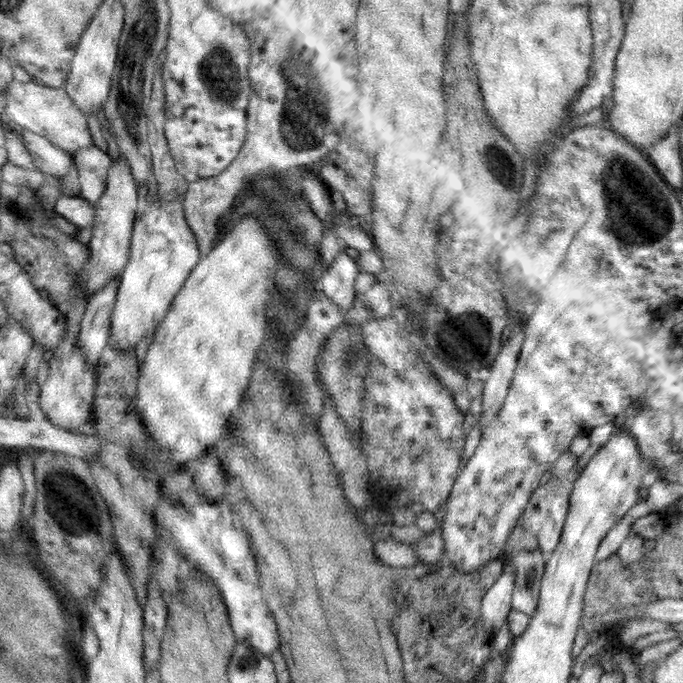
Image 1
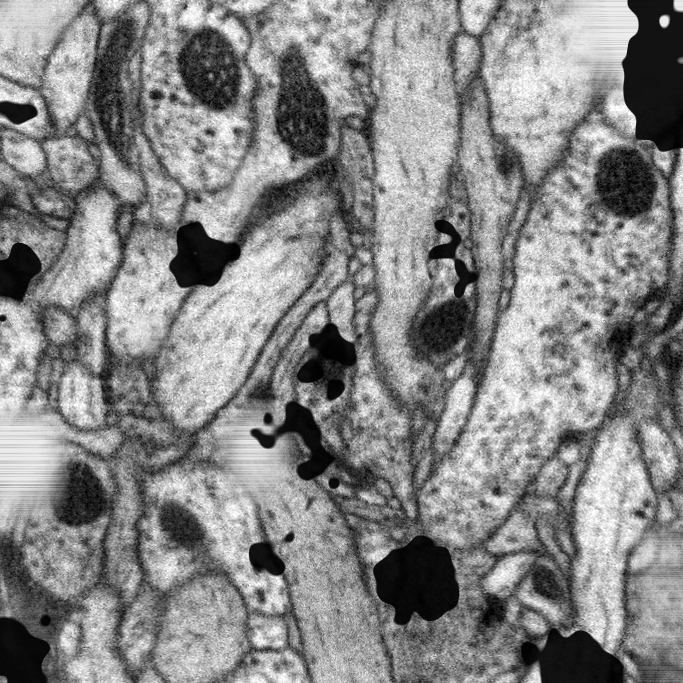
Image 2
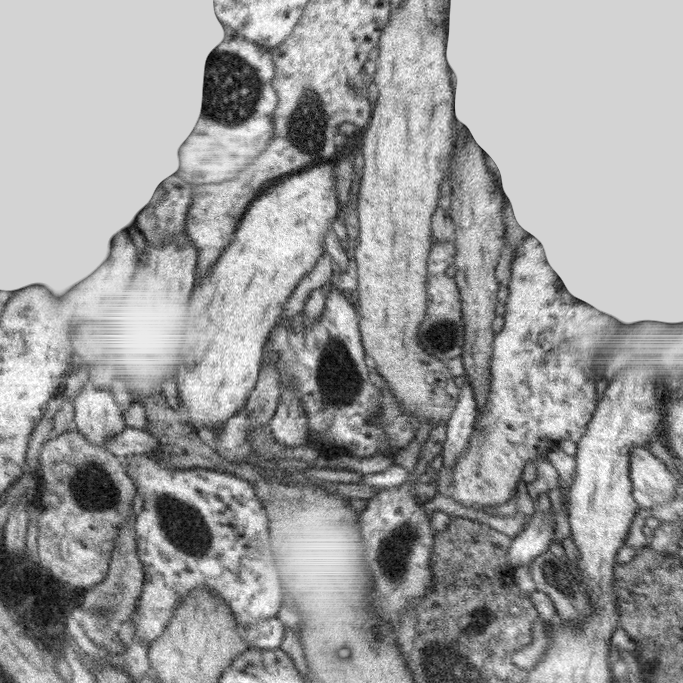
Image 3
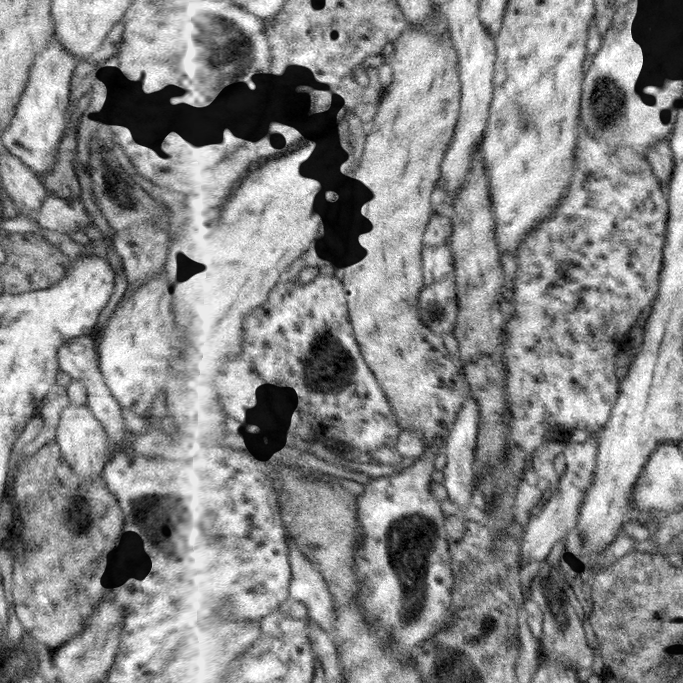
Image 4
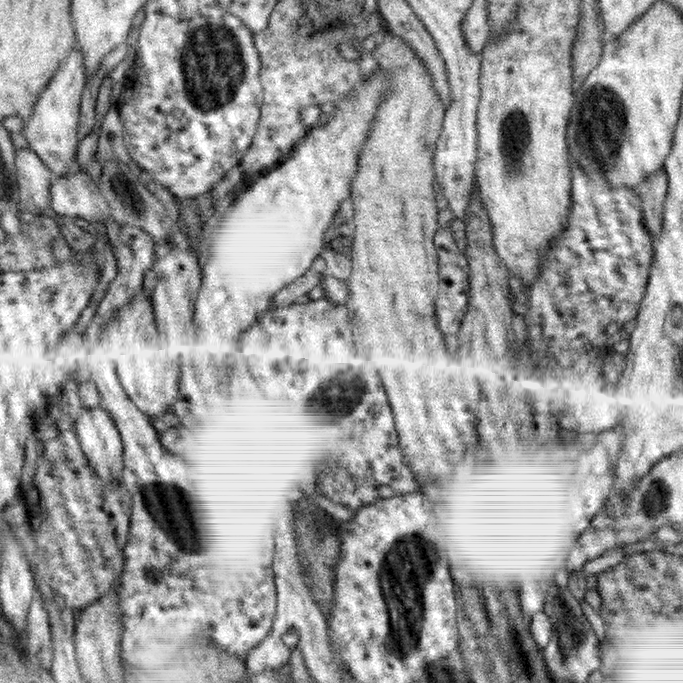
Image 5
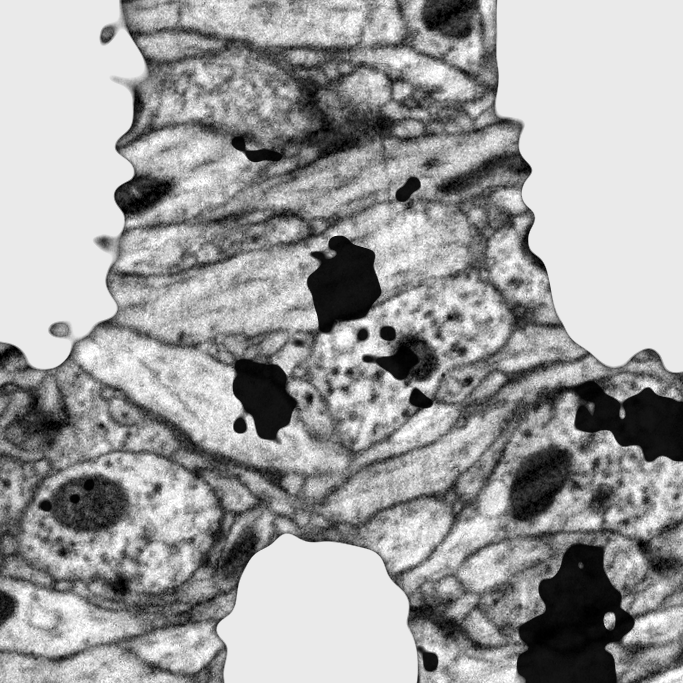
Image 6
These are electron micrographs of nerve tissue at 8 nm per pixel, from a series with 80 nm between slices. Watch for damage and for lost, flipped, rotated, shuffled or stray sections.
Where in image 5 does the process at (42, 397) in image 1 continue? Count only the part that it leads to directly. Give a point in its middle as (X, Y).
(96, 435)

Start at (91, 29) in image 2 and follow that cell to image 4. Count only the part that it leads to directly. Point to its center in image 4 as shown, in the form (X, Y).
(41, 115)

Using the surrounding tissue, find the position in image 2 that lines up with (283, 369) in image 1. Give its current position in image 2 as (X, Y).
(273, 374)

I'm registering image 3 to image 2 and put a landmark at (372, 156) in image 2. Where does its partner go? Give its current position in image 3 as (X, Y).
(366, 164)

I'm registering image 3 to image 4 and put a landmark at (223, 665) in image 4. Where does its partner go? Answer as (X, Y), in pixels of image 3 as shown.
(218, 678)

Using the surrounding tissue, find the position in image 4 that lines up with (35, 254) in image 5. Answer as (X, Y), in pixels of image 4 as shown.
(40, 275)

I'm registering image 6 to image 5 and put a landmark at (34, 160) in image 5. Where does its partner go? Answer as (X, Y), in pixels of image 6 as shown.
(212, 666)

